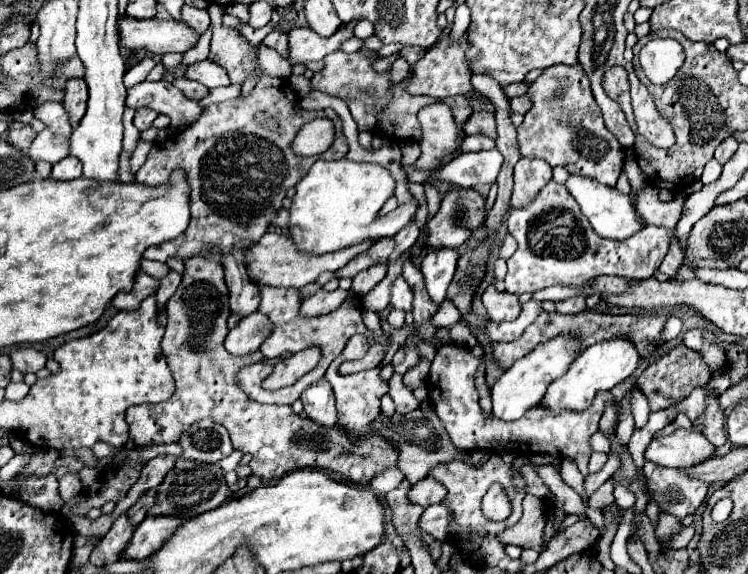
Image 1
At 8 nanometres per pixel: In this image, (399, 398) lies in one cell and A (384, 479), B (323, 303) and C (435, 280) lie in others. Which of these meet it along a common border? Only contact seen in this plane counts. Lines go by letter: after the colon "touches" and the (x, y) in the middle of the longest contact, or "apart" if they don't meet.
A: apart
B: apart
C: apart

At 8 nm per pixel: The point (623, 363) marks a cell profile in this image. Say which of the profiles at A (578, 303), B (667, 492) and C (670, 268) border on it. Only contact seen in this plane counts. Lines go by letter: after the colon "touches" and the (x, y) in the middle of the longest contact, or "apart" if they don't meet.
A: apart
B: apart
C: apart

